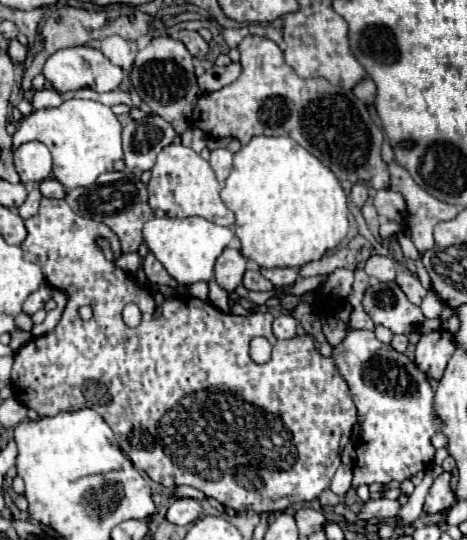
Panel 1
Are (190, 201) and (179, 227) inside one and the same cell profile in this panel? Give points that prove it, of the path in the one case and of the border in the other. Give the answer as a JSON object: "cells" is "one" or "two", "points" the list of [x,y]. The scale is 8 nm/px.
{"cells":"two","points":[[153,217],[174,219],[197,216],[200,218],[205,218],[210,222],[214,222],[214,224],[219,224],[220,226],[232,228]]}

